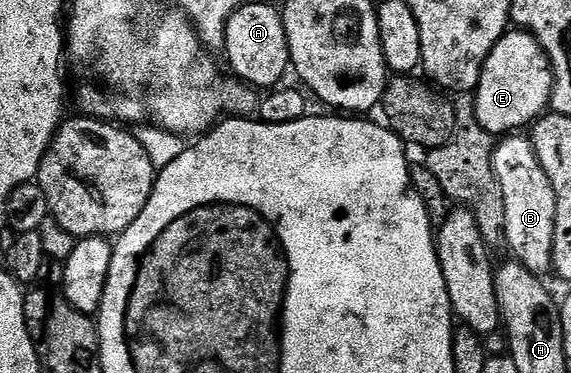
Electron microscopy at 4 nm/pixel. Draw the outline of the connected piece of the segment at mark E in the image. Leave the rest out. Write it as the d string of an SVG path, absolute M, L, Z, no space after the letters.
M528 31L516 32L507 32L485 57L475 90L477 121L492 135L524 130L525 124L536 122L546 112L553 95L555 78L541 42Z

